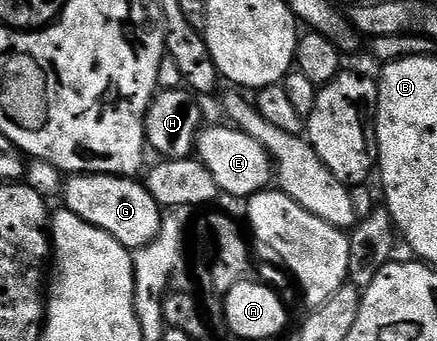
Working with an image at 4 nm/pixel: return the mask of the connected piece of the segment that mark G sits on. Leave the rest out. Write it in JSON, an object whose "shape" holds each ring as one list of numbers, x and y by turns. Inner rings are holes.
{"shape":[[75,173,64,178,64,197,64,208,79,215,79,219,99,227,99,231,107,231,107,235,130,251,151,244,161,234,162,206,140,180,116,177,110,173]]}

